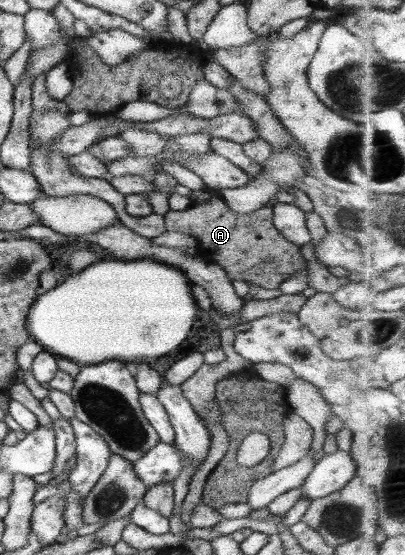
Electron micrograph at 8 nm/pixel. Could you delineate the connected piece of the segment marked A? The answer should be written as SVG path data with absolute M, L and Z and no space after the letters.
M216 191L216 195L212 199L208 199L202 204L192 202L189 207L180 211L170 209L164 215L164 218L165 227L168 231L180 231L196 237L200 256L205 261L221 266L230 280L243 280L268 290L274 290L279 288L280 284L288 277L291 277L294 272L306 267L306 256L308 254L303 248L292 244L287 238L281 236L280 231L276 230L276 227L273 225L272 214L273 209L267 205L249 213L237 213L220 198Z

